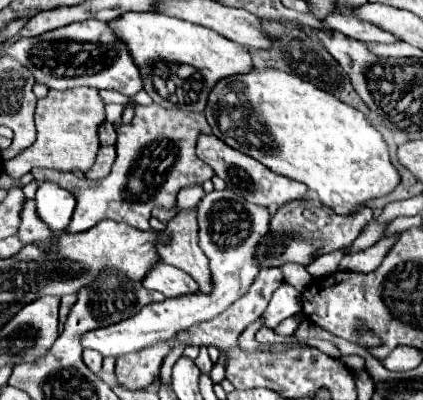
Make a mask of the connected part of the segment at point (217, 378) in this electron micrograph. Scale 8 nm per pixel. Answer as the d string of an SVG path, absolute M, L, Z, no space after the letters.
M221 353L219 361L217 361L217 363L213 365L213 369L211 369L211 379L213 379L215 383L221 383L221 381L225 379L225 369L227 369L227 355Z

